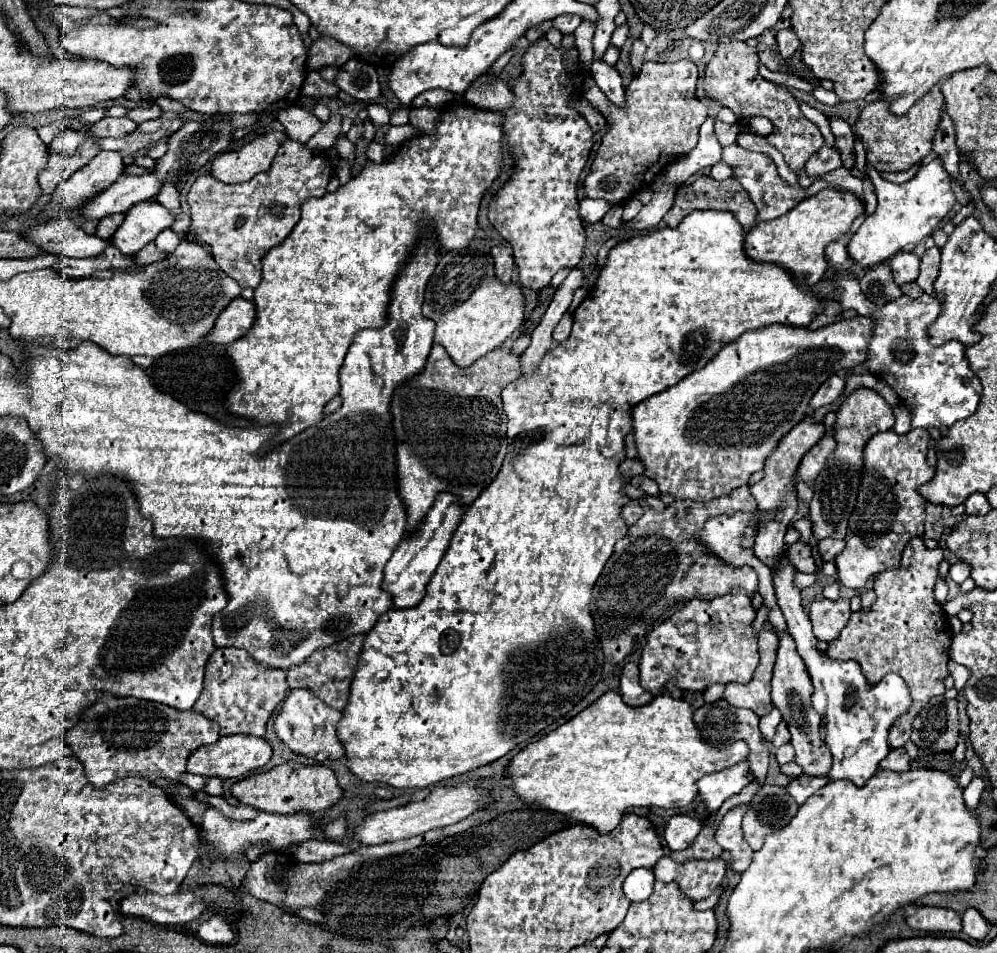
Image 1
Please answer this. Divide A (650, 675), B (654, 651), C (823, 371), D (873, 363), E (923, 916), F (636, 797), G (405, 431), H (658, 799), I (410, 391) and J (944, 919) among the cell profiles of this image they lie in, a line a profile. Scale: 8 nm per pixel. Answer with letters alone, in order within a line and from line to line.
A B
C
D
E J
F H
G I

